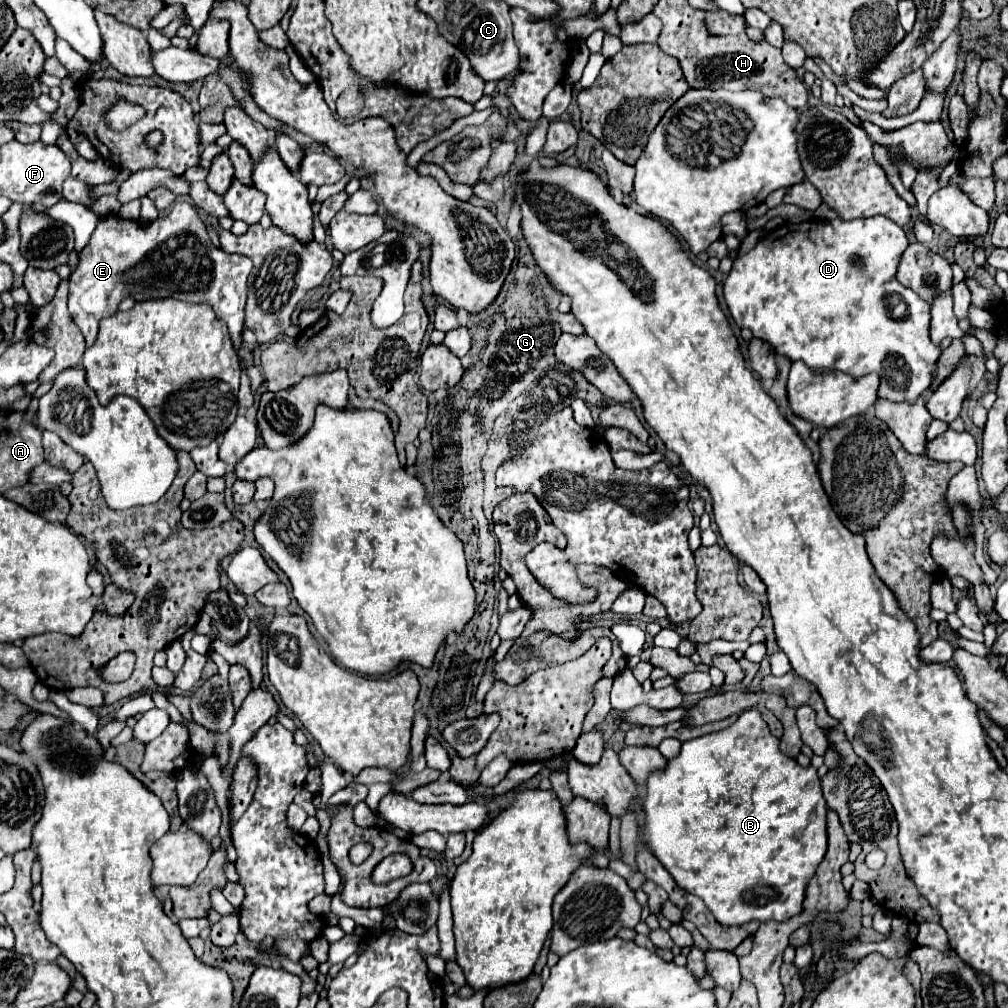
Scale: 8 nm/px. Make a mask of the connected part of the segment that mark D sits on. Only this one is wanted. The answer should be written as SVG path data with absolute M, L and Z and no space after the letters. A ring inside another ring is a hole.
M883 215L869 217L869 219L855 219L855 221L833 219L833 221L827 221L827 223L825 221L805 223L805 231L797 229L797 231L793 231L793 237L787 235L783 239L777 239L775 243L759 241L755 245L755 249L741 255L739 259L735 259L731 273L727 275L727 279L723 283L723 297L725 297L727 309L733 317L733 321L737 323L737 327L749 329L755 337L767 341L775 349L775 353L779 353L783 357L789 357L791 361L805 361L811 369L837 369L837 371L843 371L847 375L853 375L853 377L863 377L863 375L867 375L867 371L875 371L881 377L879 399L887 399L887 401L895 401L895 403L901 403L901 401L915 403L931 387L935 367L937 367L937 361L941 357L941 349L929 337L929 305L927 305L927 301L923 301L913 289L901 285L895 279L895 271L897 271L897 265L899 265L899 255L907 249L907 245L909 245L909 241L907 241L905 231L897 223L893 223L891 219L887 219ZM889 295L899 295L907 303L907 315L903 319L893 319L889 315L889 303L887 303Z

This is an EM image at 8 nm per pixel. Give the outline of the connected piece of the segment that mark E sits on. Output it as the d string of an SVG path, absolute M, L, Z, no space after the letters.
M175 203L169 215L143 227L113 213L97 217L97 227L69 281L69 311L85 335L87 347L97 339L99 321L113 315L125 297L135 301L173 297L189 303L209 303L215 315L227 323L233 347L241 349L251 259L227 255L223 249L213 247L191 203Z

